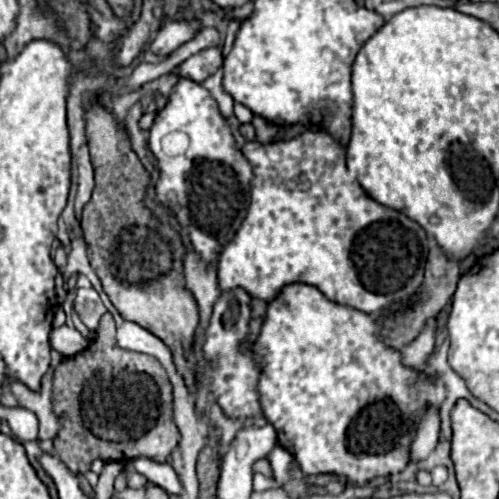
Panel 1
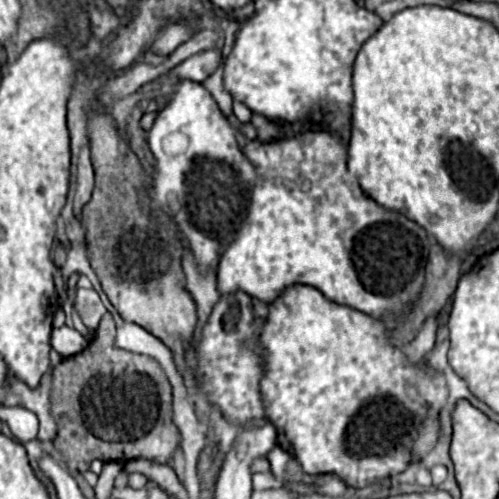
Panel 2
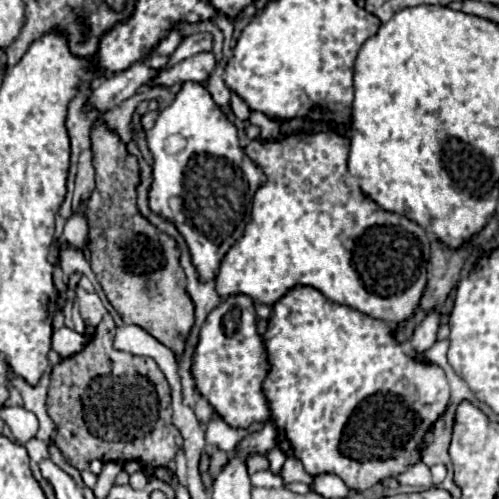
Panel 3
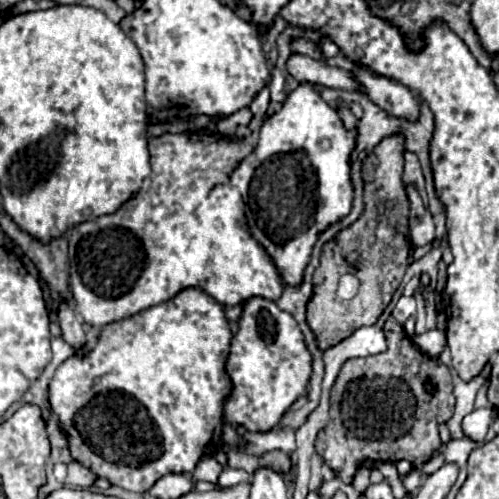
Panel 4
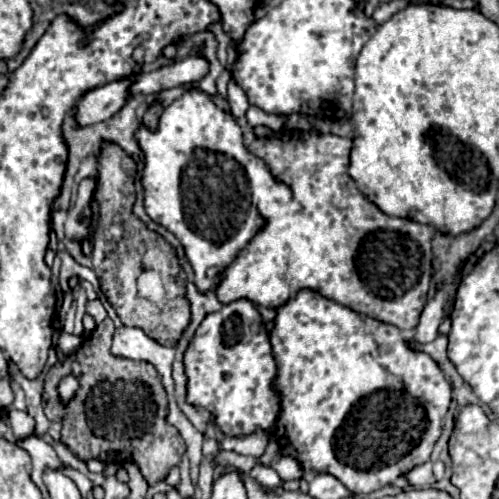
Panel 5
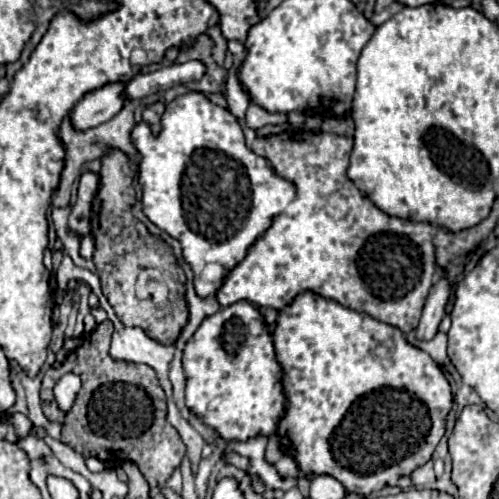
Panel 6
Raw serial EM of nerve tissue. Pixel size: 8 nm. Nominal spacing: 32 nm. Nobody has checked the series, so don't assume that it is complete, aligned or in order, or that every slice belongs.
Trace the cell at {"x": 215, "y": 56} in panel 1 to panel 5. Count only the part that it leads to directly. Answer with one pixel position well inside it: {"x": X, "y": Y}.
{"x": 185, "y": 73}

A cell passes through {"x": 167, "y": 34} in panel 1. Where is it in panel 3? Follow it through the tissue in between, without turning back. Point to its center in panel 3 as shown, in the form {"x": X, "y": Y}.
{"x": 168, "y": 46}

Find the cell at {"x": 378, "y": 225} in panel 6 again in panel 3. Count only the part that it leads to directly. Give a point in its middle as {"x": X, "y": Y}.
{"x": 311, "y": 226}

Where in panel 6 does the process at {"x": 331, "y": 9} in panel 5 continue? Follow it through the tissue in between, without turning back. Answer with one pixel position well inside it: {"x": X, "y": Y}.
{"x": 303, "y": 57}

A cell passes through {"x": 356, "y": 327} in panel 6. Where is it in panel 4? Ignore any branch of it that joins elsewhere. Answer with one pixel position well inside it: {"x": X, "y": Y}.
{"x": 148, "y": 399}

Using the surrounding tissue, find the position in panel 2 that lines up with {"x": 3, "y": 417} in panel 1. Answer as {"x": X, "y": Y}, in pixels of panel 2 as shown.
{"x": 3, "y": 417}

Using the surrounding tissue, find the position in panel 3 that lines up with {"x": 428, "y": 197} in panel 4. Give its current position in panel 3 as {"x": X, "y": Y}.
{"x": 70, "y": 197}

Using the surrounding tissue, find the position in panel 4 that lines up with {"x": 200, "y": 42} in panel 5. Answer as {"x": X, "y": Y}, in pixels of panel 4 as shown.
{"x": 298, "y": 42}

